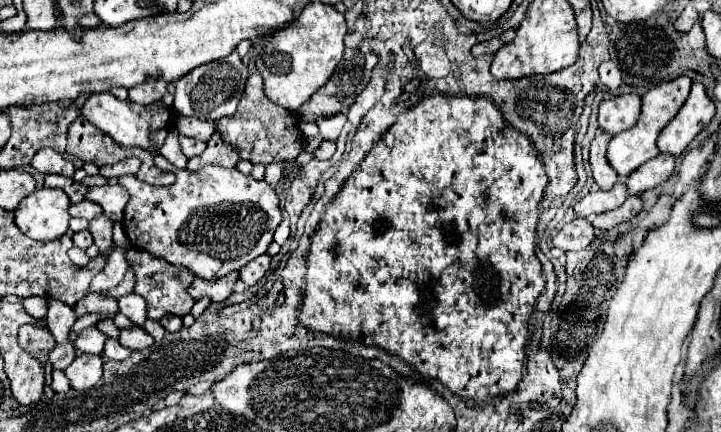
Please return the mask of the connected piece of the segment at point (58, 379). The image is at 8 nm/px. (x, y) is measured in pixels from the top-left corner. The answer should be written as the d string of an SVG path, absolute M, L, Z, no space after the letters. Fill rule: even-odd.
M55 371L53 373L53 385L51 387L53 387L55 393L67 393L69 391L69 381L63 375L63 371Z

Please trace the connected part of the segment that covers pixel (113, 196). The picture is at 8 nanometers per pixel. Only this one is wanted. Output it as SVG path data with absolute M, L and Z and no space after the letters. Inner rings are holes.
M107 183L103 187L91 187L87 193L89 201L95 201L103 207L103 215L109 219L123 219L123 207L129 201L129 193L123 185L119 183Z

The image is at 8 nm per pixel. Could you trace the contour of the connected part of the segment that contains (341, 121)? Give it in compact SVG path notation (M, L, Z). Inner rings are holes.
M339 111L339 115L327 115L323 119L315 119L321 137L327 141L335 141L339 137L339 131L345 125L345 121L347 121L347 117L343 111Z

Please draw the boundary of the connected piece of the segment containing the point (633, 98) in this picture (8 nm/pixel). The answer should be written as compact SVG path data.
M619 95L599 105L599 127L609 133L619 133L637 123L641 111L639 95Z

